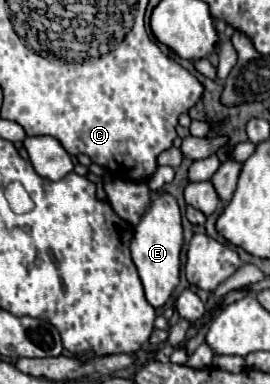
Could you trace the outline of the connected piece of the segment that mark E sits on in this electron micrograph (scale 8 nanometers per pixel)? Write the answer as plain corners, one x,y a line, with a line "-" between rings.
150,191
150,207
142,215
140,223
134,227
134,235
130,241
132,261
138,269
138,275
144,285
146,299
152,307
160,309
170,299
174,287
178,285
178,273
180,273
180,251
182,251
182,225
180,225
180,209
176,203
176,197
170,193
156,193

